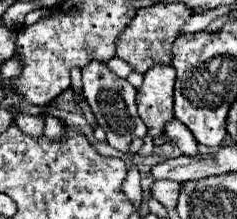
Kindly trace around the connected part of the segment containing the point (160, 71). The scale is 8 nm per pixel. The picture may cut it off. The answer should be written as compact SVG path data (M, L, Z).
M170 65L152 67L144 75L144 83L136 93L138 115L148 127L148 135L160 137L166 123L172 121L172 89L174 89L174 69Z

